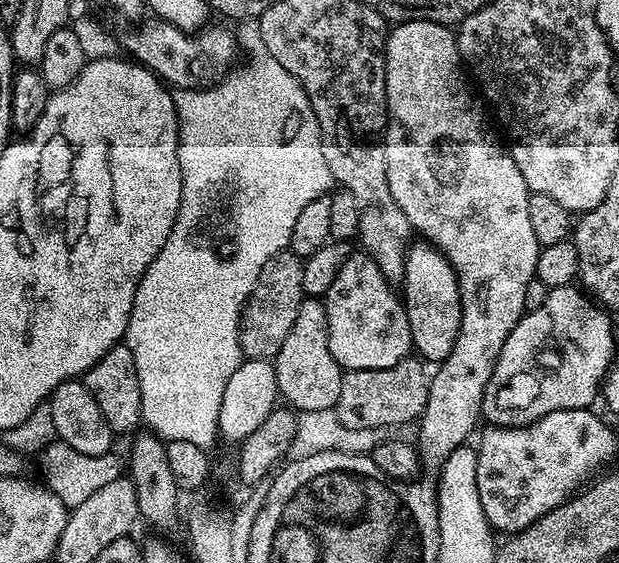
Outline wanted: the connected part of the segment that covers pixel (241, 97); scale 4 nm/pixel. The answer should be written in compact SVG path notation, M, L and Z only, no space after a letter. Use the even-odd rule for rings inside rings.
M259 54L254 56L245 67L237 66L229 70L228 74L215 85L208 85L203 89L180 89L175 92L176 120L180 126L178 165L182 173L182 201L178 209L178 217L174 221L174 229L170 237L166 237L166 245L162 245L158 257L154 257L154 261L140 278L140 284L134 293L134 305L130 309L126 336L126 345L130 353L134 353L134 365L138 369L143 422L149 423L153 427L149 428L165 441L172 435L196 435L196 445L205 449L211 448L211 443L218 439L218 432L210 431L206 425L210 421L210 411L216 401L216 395L226 393L226 383L230 381L230 377L242 362L240 313L244 309L244 304L248 302L248 296L256 287L257 281L260 280L266 261L270 261L270 257L274 257L280 251L289 250L288 242L290 233L294 229L294 221L298 221L298 213L306 209L305 203L284 203L284 151L288 151L288 147L284 147L284 127L304 127L304 131L312 127L312 135L320 135L320 126L315 115L312 114L312 102L308 100L304 86L290 72L282 69L278 61L269 59L267 54Z

